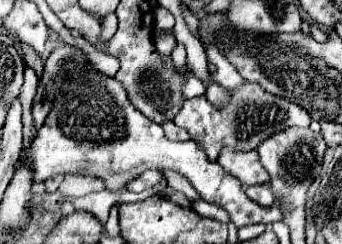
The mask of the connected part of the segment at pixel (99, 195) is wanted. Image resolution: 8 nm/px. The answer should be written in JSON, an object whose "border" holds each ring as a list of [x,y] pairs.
{"border":[[[167,181],[153,186],[150,189],[144,190],[141,193],[131,192],[130,190],[124,190],[120,194],[114,194],[114,192],[108,192],[108,190],[102,190],[102,192],[92,192],[92,194],[86,194],[82,198],[72,198],[68,202],[72,202],[74,208],[80,208],[80,210],[86,210],[90,214],[94,214],[98,218],[100,224],[104,224],[108,220],[108,210],[114,203],[132,203],[138,202],[150,197],[152,195],[162,192],[168,187]]]}

